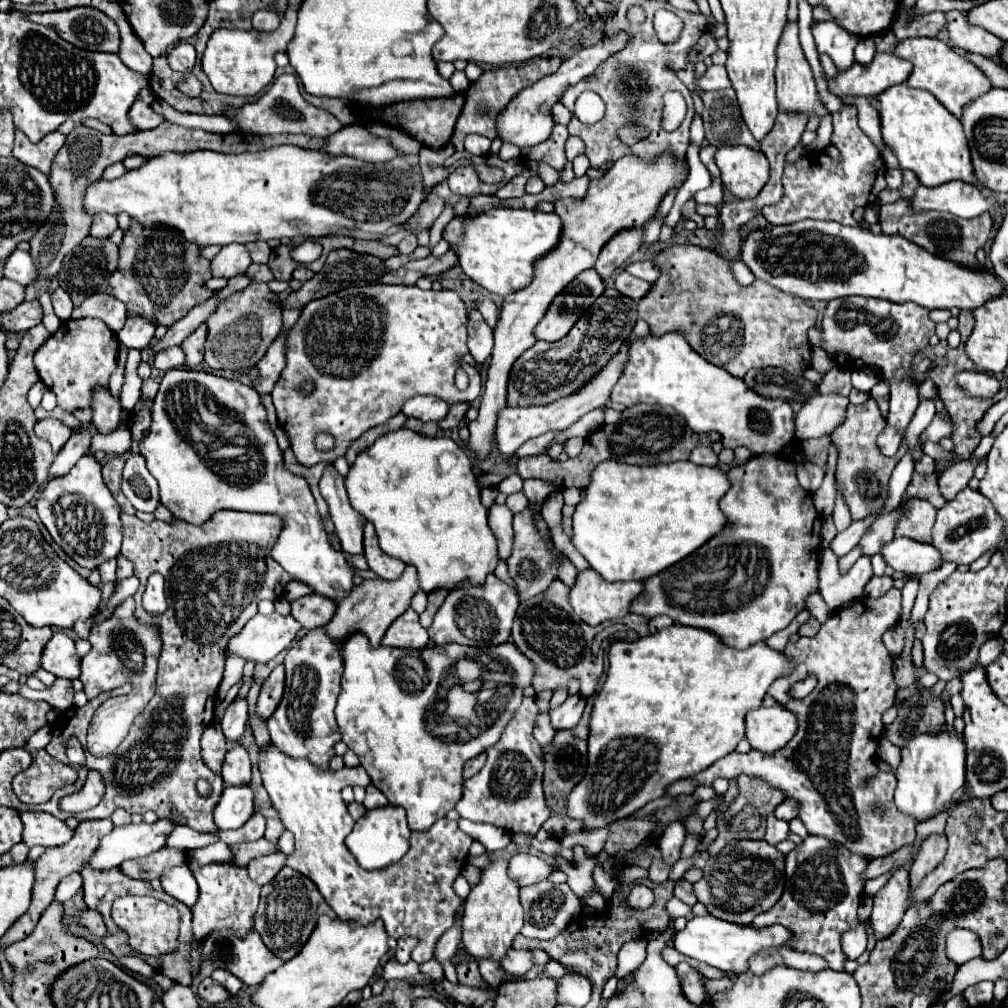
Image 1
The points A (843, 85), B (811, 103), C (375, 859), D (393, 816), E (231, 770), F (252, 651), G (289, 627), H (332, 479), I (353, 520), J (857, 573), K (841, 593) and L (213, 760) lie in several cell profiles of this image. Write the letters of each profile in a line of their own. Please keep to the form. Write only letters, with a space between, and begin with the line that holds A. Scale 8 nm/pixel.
A
B
C D
E
F G
H I
J K
L

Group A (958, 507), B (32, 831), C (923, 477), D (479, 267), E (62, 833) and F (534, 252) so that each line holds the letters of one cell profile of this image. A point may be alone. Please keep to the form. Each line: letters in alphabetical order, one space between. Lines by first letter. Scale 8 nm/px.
A
B E
C
D F

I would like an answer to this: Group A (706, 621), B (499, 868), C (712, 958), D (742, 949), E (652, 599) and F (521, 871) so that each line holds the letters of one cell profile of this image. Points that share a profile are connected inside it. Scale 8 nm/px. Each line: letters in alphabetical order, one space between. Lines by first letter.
A E
B
C D
F

